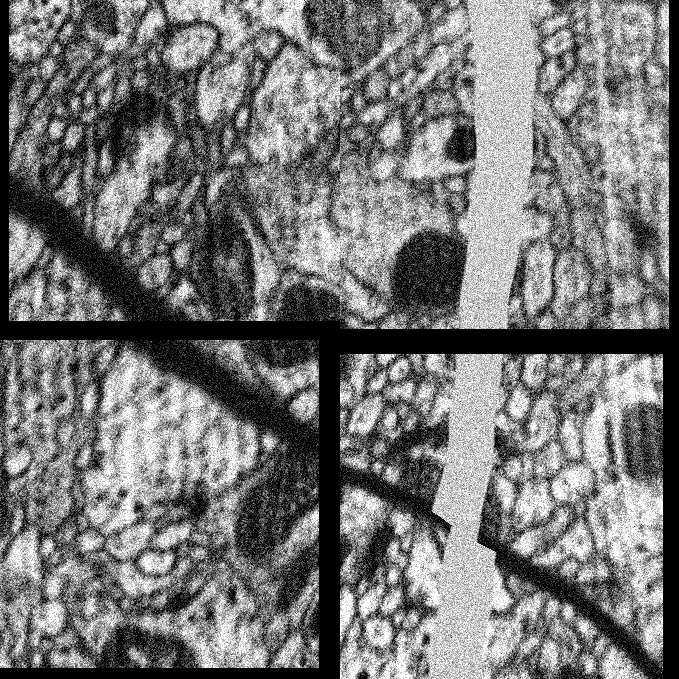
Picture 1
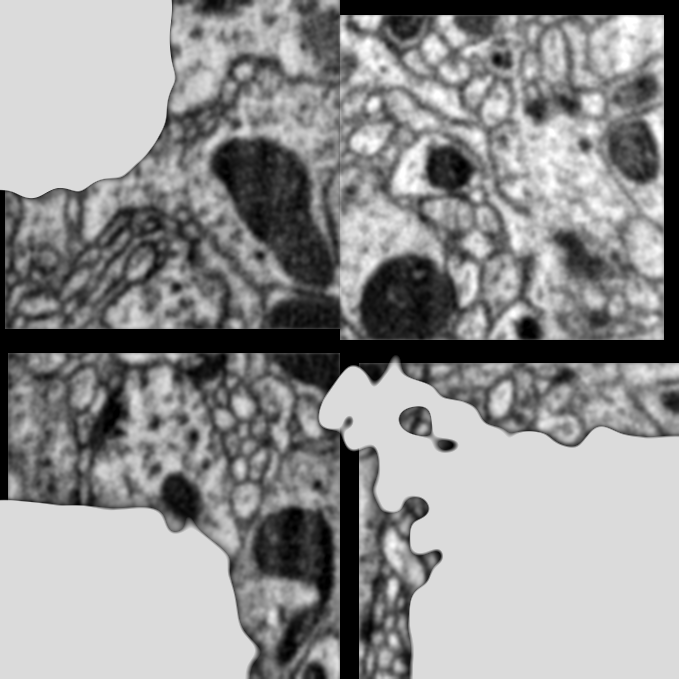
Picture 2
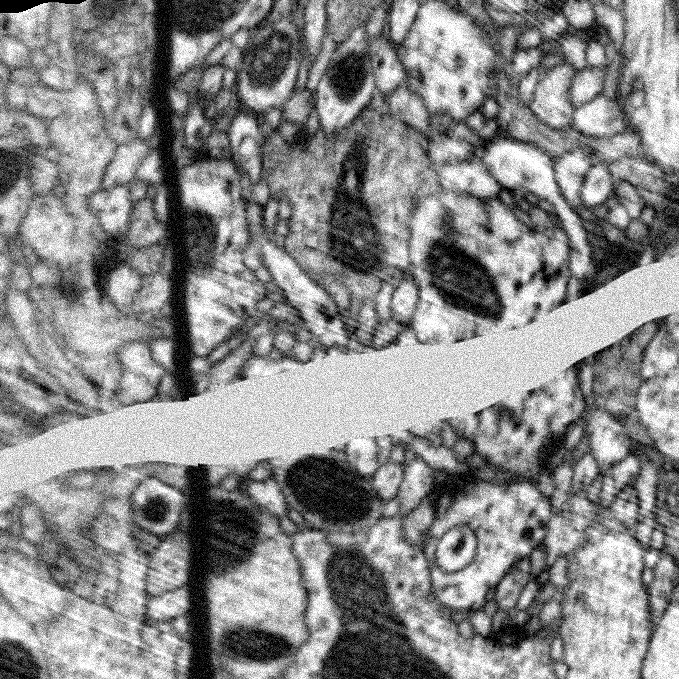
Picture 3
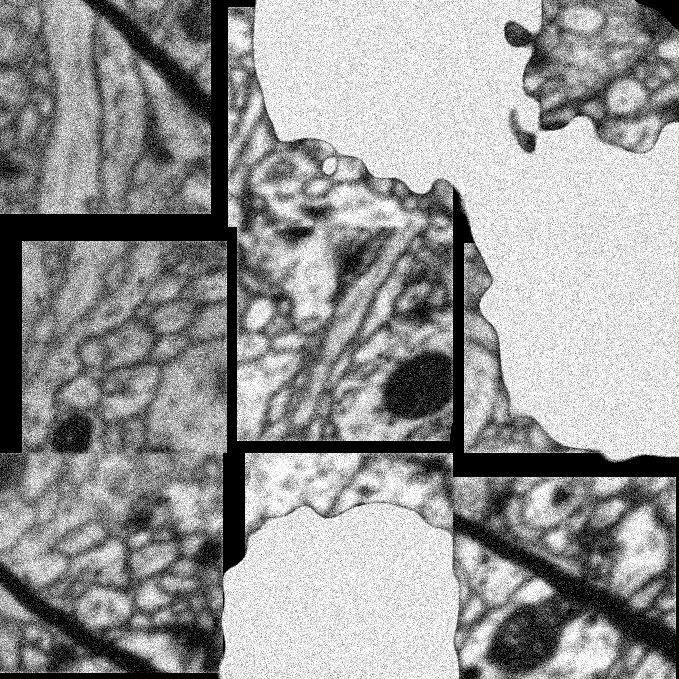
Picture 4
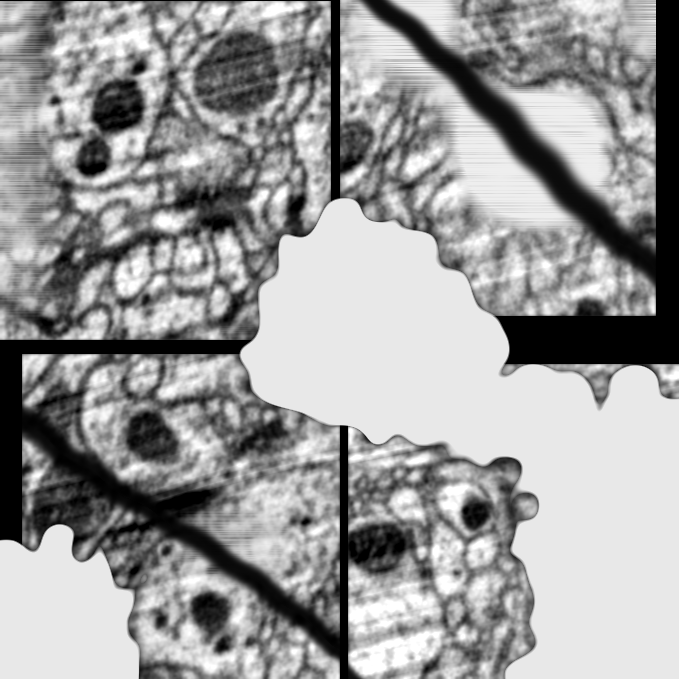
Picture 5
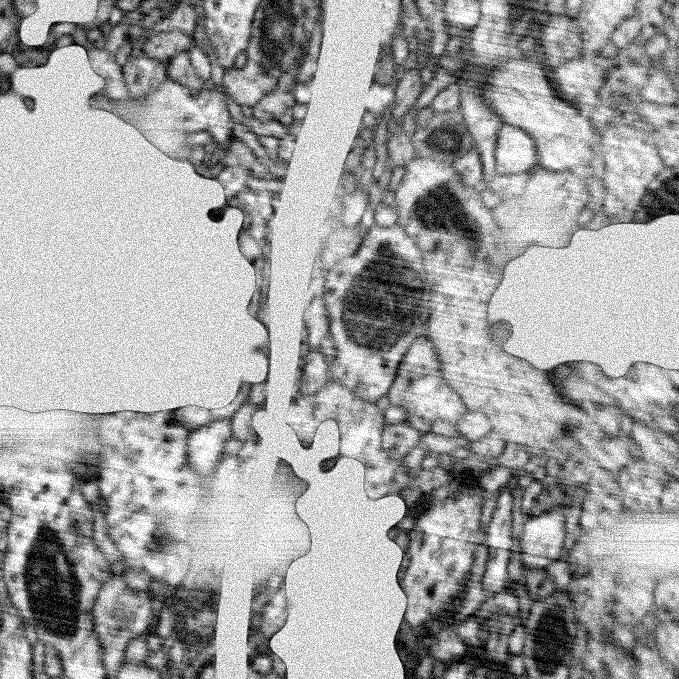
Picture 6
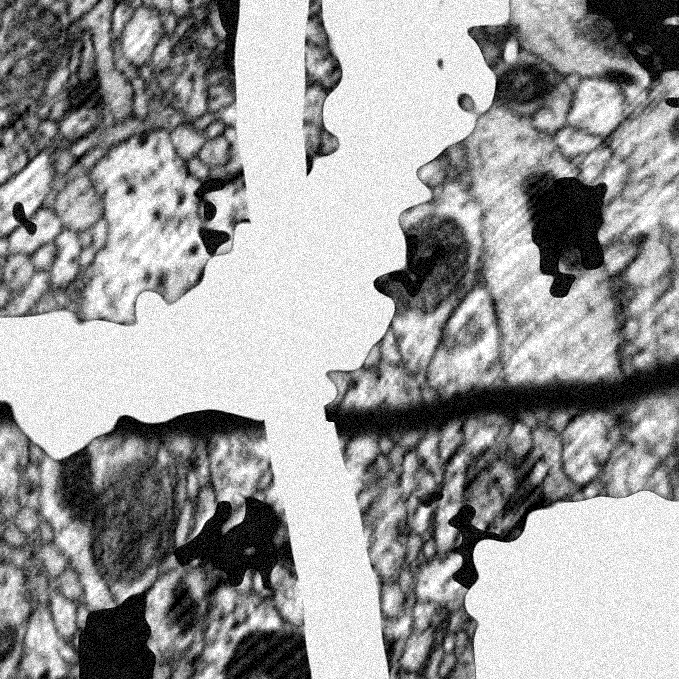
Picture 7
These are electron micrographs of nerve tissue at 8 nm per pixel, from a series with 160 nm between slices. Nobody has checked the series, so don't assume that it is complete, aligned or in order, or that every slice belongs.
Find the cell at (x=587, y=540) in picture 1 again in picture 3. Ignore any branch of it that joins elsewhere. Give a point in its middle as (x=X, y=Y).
(x=194, y=274)

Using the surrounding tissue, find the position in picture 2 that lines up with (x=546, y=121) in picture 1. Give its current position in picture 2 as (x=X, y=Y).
(x=465, y=148)

